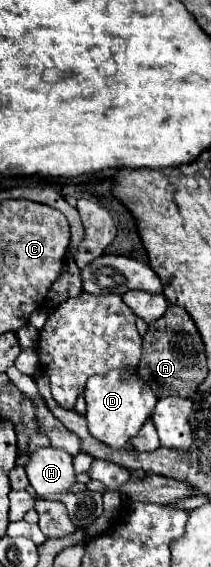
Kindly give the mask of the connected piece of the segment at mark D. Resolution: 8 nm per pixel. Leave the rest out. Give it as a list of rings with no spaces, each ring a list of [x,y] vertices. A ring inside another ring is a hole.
[[[120,368],[110,370],[104,376],[92,376],[86,384],[84,396],[90,434],[112,448],[130,448],[130,438],[138,434],[158,402],[156,392],[144,384],[136,368]]]

